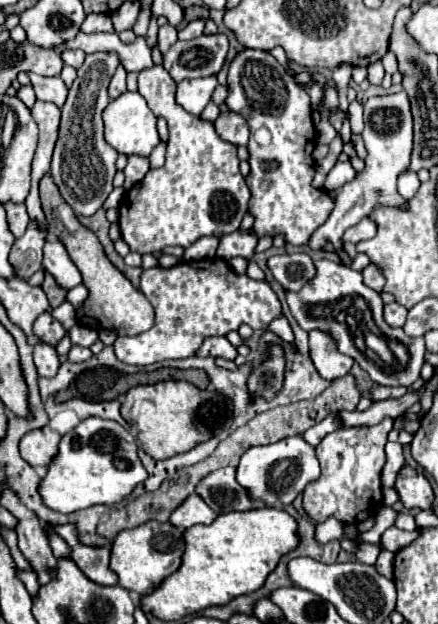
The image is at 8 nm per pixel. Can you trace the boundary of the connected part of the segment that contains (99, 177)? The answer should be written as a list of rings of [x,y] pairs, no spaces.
[[[114,53],[86,55],[86,61],[78,69],[78,77],[70,87],[68,101],[62,107],[60,135],[52,155],[50,173],[64,201],[74,209],[76,215],[84,215],[84,217],[92,217],[114,189],[112,179],[116,175],[118,153],[104,139],[102,111],[110,103],[106,91],[116,67],[118,67],[118,57]]]

